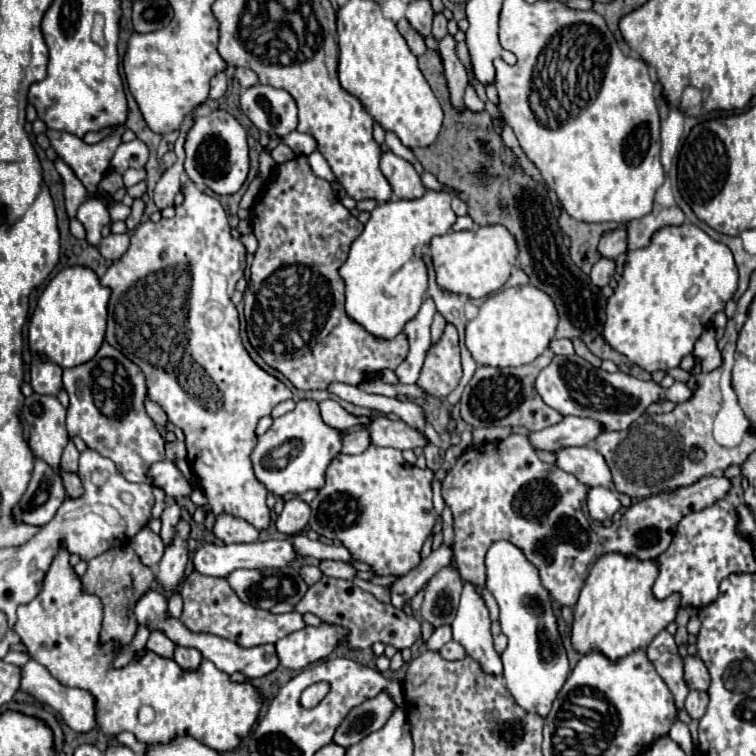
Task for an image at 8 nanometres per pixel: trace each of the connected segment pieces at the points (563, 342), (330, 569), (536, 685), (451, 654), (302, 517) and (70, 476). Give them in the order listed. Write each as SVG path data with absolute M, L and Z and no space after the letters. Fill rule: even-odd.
M554 339L550 343L550 349L556 355L572 355L574 353L574 347L572 347L572 341L570 339Z
M324 559L320 561L320 571L328 577L338 577L338 579L354 579L356 577L356 569L344 561L330 561L330 559Z
M506 539L494 541L486 553L486 589L494 595L500 607L502 633L508 637L508 647L500 655L504 663L504 683L514 701L526 711L548 715L558 691L568 679L570 667L558 632L551 596L538 577L538 569L524 553ZM530 599L538 599L540 607L530 607Z
M456 641L446 643L438 653L440 653L444 659L448 659L448 661L456 661L456 659L464 659L464 657L466 657L464 647L460 647L460 643L456 643Z
M292 497L284 503L284 509L276 519L276 527L280 533L290 535L302 531L308 525L308 519L310 519L310 505L298 497Z
M60 467L60 475L62 475L62 479L64 479L64 487L66 487L66 493L70 495L70 497L76 497L76 495L82 495L82 483L80 483L80 477L78 477L78 473L70 473L70 471L64 471L62 467Z

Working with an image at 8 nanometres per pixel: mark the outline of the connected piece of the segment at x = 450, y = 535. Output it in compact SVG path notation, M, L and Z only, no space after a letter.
M448 507L444 509L442 517L444 517L444 529L442 529L442 533L444 533L444 543L454 543L454 531L452 531L452 513L448 511Z

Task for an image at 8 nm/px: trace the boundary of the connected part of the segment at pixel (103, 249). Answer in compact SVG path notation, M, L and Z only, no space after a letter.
M110 233L106 239L100 241L100 255L104 259L116 261L116 259L120 259L126 253L128 245L130 245L130 235L128 233L124 233L124 235Z

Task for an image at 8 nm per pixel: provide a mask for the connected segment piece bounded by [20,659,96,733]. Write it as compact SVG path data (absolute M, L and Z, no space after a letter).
M30 659L20 669L20 675L22 675L22 679L20 679L20 691L26 693L26 695L30 695L30 697L34 697L34 699L38 699L38 701L42 701L42 703L48 703L58 715L62 715L64 723L70 729L86 733L86 731L90 731L90 729L96 727L96 719L94 719L94 699L92 699L92 695L88 695L86 691L80 691L80 689L64 687L58 679L52 679L50 671L44 665L36 663L34 659Z

